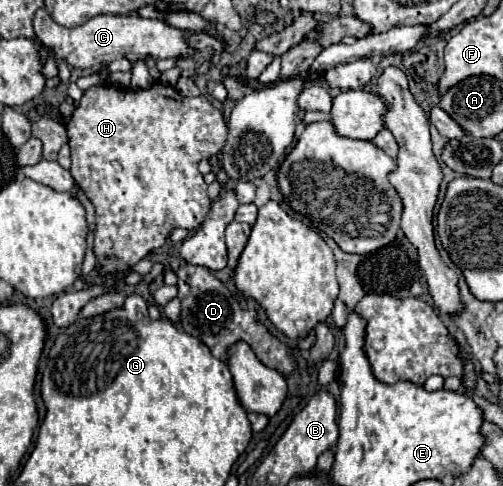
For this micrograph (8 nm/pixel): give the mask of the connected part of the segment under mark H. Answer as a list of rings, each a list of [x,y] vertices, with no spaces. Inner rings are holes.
[[[100,83],[100,85],[92,85],[90,89],[84,91],[84,95],[82,95],[76,111],[72,113],[66,129],[68,129],[68,145],[70,145],[70,151],[72,151],[72,169],[70,169],[70,173],[72,173],[74,181],[84,189],[84,193],[88,195],[88,199],[96,207],[94,255],[96,255],[96,263],[98,263],[102,275],[110,275],[110,273],[118,273],[118,271],[130,273],[132,267],[140,259],[144,259],[154,249],[162,247],[176,227],[184,227],[184,229],[190,229],[190,231],[200,227],[206,213],[210,211],[210,199],[208,199],[208,193],[206,193],[206,181],[204,181],[202,173],[198,171],[198,163],[202,159],[208,159],[208,157],[216,155],[222,149],[222,145],[226,143],[226,123],[222,119],[222,113],[216,107],[212,107],[206,97],[202,97],[202,95],[182,97],[176,87],[164,85],[164,83],[152,83],[148,89],[118,89],[110,83]]]

